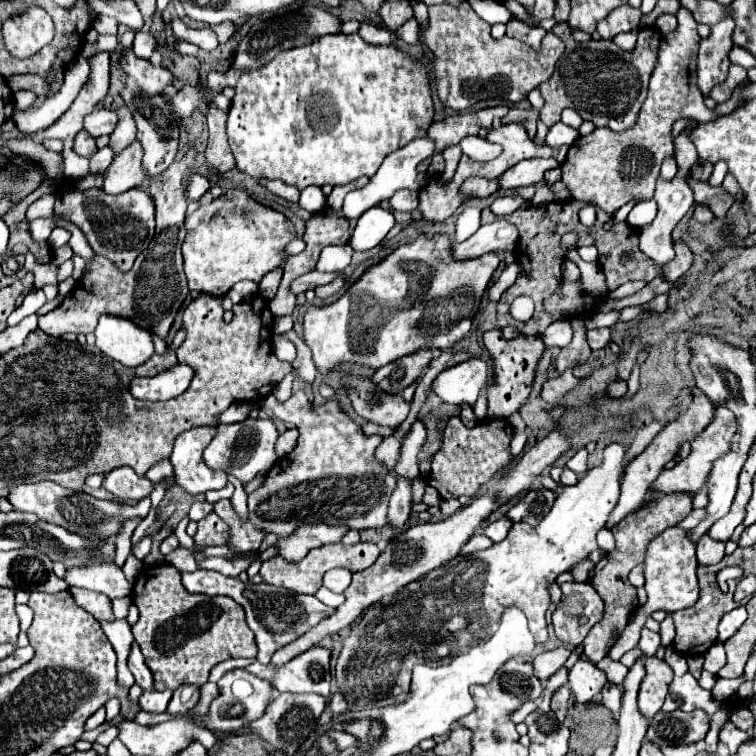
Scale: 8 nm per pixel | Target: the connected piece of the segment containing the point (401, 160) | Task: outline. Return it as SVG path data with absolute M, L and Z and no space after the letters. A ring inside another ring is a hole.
M426 135L426 137L420 137L420 139L410 141L406 147L402 147L402 149L394 151L392 155L388 155L388 157L384 159L384 163L380 165L378 173L370 179L370 183L368 183L364 189L358 189L358 191L352 191L352 193L346 195L346 201L344 201L344 207L342 207L344 215L346 215L348 219L358 219L366 209L370 209L370 207L378 205L380 201L388 199L388 197L390 197L394 191L398 191L398 189L412 189L412 191L422 189L428 179L426 179L426 177L418 177L416 165L418 165L420 161L432 157L434 153L436 153L436 141Z

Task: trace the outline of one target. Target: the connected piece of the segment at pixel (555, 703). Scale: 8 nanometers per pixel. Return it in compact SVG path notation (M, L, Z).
M560 687L560 691L556 689L554 695L552 695L552 701L550 701L550 707L556 713L558 721L564 719L564 713L566 713L568 705L570 705L570 689L568 687Z

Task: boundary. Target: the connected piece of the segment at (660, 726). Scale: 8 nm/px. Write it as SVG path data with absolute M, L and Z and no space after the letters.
M696 709L692 713L672 711L672 713L656 713L648 725L646 741L658 747L676 747L690 745L704 739L708 731L710 717L706 711Z

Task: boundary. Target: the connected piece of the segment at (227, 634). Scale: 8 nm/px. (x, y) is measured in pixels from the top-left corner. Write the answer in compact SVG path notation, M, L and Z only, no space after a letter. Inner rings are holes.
M168 563L142 569L134 583L132 601L140 611L132 633L154 675L158 691L174 691L182 685L200 687L208 681L208 673L214 665L226 659L252 659L256 655L254 635L246 625L244 609L234 599L222 595L190 595L180 583L180 573Z

